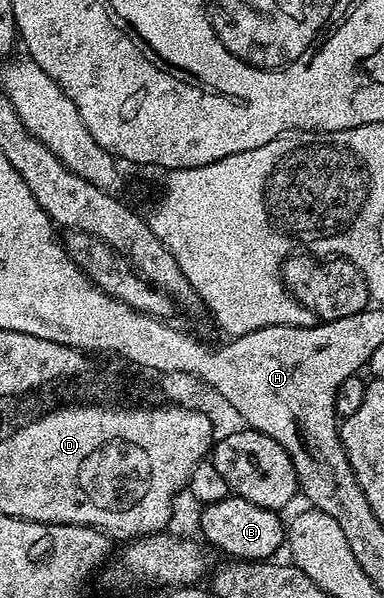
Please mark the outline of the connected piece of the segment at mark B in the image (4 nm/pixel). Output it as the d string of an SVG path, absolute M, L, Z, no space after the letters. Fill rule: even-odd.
M229 494L221 498L221 502L202 505L203 513L199 516L198 535L212 549L224 552L224 557L236 560L249 560L252 562L267 562L278 548L282 549L285 544L285 524L279 521L278 511L256 506L254 502L245 502L245 498Z

